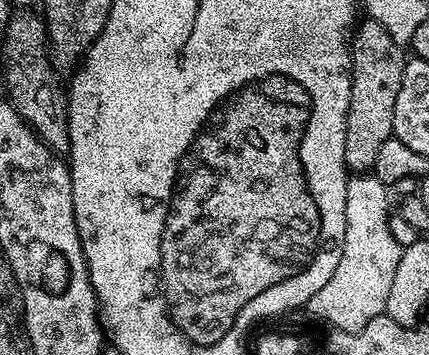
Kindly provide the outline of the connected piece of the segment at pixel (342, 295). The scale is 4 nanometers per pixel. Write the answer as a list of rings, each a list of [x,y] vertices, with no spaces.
[[[356,173],[349,178],[346,185],[346,237],[342,245],[342,257],[338,257],[338,269],[330,276],[330,281],[310,297],[306,305],[316,319],[321,319],[321,324],[338,331],[360,331],[374,317],[385,314],[387,298],[390,294],[390,285],[397,272],[399,258],[402,257],[404,248],[398,245],[396,236],[390,233],[388,220],[388,199],[390,200],[389,184],[378,181],[378,177],[371,173]]]

